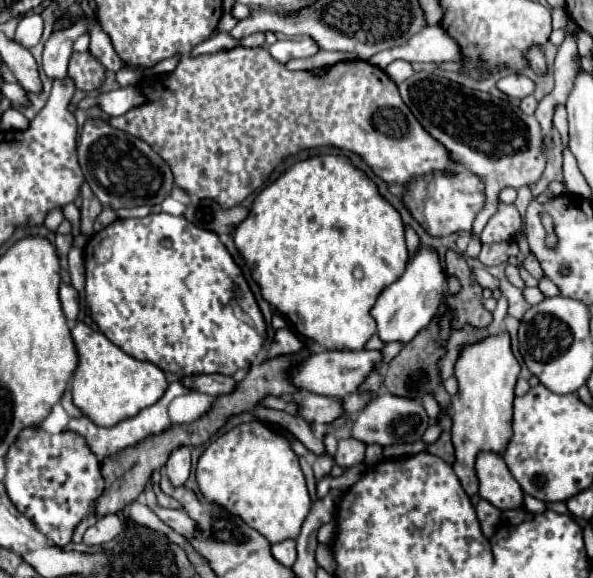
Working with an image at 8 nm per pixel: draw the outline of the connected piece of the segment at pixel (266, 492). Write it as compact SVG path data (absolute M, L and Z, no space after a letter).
M262 422L240 424L232 428L230 432L222 434L218 440L214 440L206 448L206 452L200 456L200 462L196 468L196 480L206 500L218 502L232 514L240 516L248 526L252 526L262 536L266 536L270 544L278 544L288 538L298 538L300 526L306 520L312 506L306 480L298 464L298 456L292 452L288 440L278 430L272 430L270 426Z

